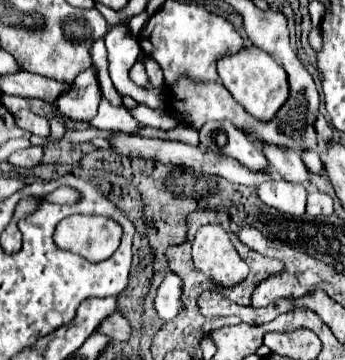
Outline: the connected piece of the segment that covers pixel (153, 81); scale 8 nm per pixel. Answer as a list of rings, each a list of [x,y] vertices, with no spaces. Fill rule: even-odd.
[[[140,53],[138,61],[144,63],[144,67],[146,67],[146,71],[148,71],[148,77],[150,77],[150,85],[152,85],[152,87],[160,87],[160,85],[164,83],[164,81],[162,81],[160,65],[158,65],[156,61],[152,61],[152,57],[148,57],[148,55],[144,55],[144,53]]]

